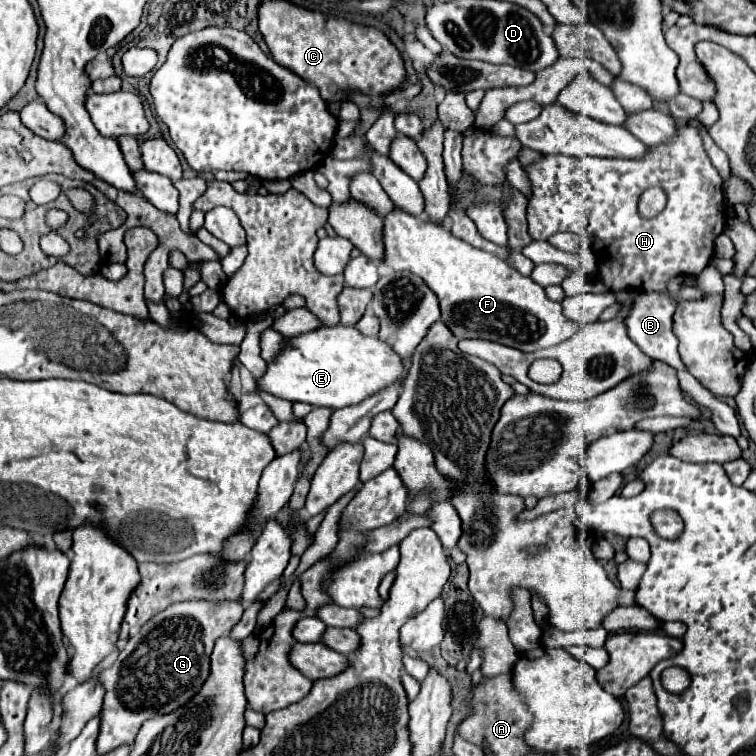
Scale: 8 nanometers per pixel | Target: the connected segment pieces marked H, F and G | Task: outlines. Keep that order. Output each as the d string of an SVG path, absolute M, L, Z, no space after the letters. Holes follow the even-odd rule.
M688 124L678 126L678 136L674 140L668 140L666 144L650 146L650 152L646 152L646 156L642 156L642 160L610 160L610 158L594 158L594 156L584 156L584 158L574 158L574 156L542 156L540 160L536 160L534 164L524 166L524 168L526 168L526 178L530 180L530 186L534 188L534 192L532 192L530 200L528 200L528 226L530 226L532 240L548 240L552 234L558 234L558 232L572 232L572 234L578 234L582 238L584 236L588 236L588 238L594 236L592 248L600 256L598 274L600 274L602 284L606 288L610 288L612 292L620 292L620 290L626 290L626 288L632 288L630 292L650 292L650 290L664 292L668 280L672 280L676 276L696 276L696 274L700 274L710 264L712 252L714 252L714 240L724 232L724 226L726 226L722 178L720 178L718 170L712 166L706 150L704 150L700 132L694 126L688 126ZM650 186L662 186L662 190L668 196L668 204L666 204L666 208L658 216L654 216L654 218L642 218L638 214L638 198Z
M400 208L384 218L382 264L420 276L438 296L442 322L458 340L484 338L534 352L568 340L580 328L562 314L560 302L552 302L540 284L522 276L506 260L466 244L444 224L430 224L430 220L410 216Z
M180 602L150 618L126 648L118 654L110 668L104 668L98 682L104 686L104 704L100 710L100 732L96 738L96 754L106 754L118 746L132 746L138 728L148 716L174 712L190 702L190 696L202 688L210 676L210 654L216 638L228 634L240 620L244 606L238 602Z

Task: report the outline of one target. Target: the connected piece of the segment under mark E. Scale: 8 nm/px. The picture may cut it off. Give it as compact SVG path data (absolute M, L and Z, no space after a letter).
M322 326L302 336L290 338L290 346L268 364L258 388L286 398L290 402L308 402L312 406L344 408L354 406L406 378L404 360L378 336L364 336L354 326Z

